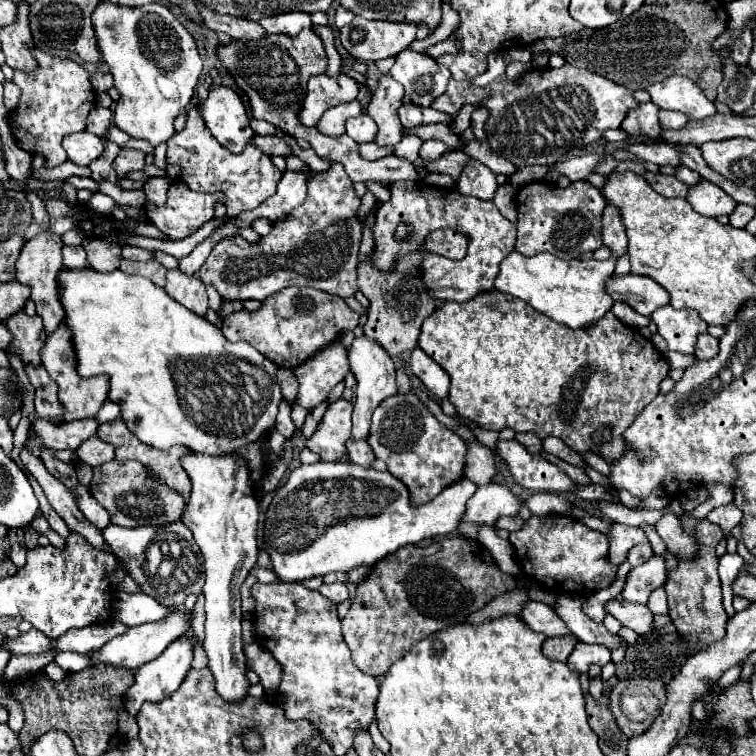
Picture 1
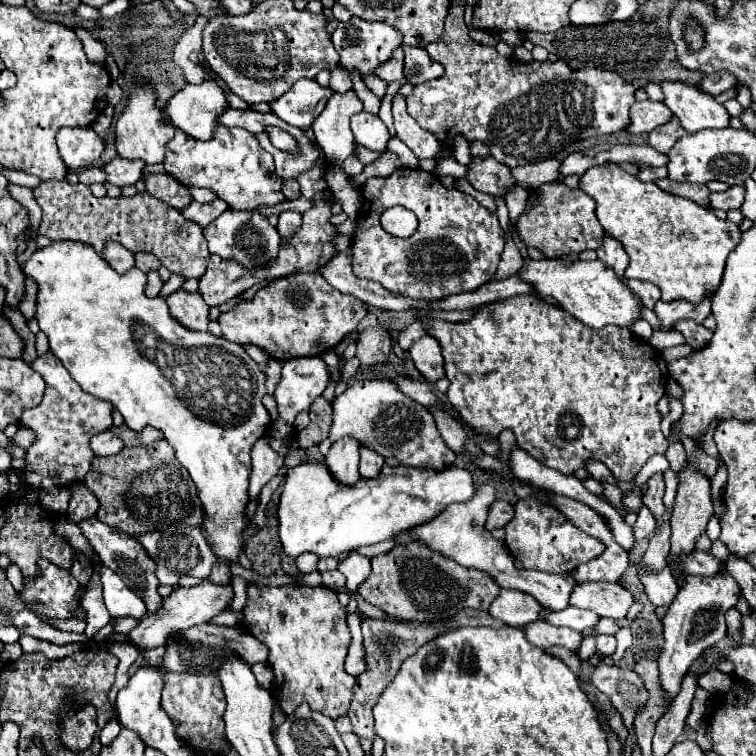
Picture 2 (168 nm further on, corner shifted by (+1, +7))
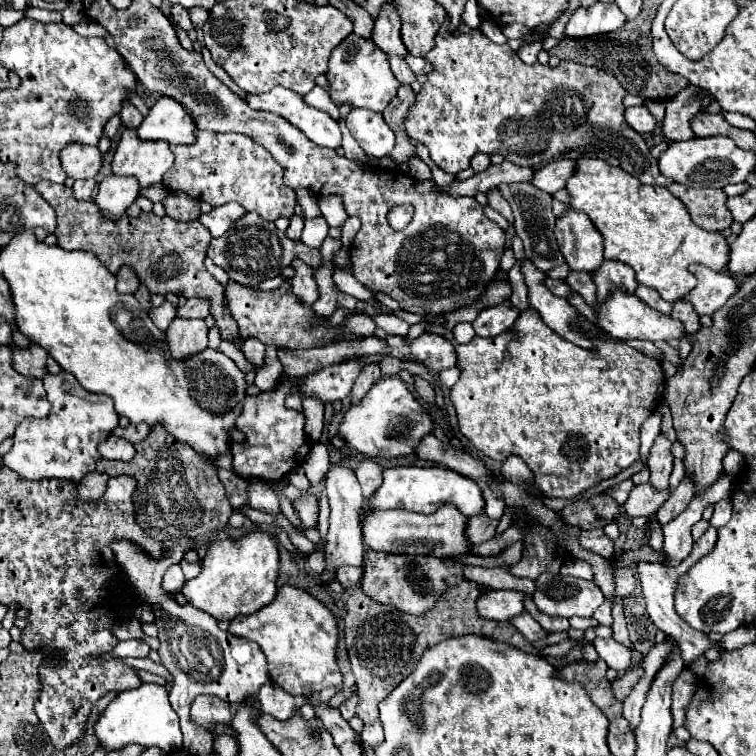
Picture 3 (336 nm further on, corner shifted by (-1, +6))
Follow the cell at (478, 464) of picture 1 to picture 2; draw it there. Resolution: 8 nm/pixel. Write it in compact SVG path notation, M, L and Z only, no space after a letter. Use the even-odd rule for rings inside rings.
M429 408L429 410L433 412L433 418L435 418L441 438L447 442L449 448L453 448L455 454L461 454L461 448L463 448L467 436L465 436L463 428L459 426L459 422L451 414L447 414L443 408Z

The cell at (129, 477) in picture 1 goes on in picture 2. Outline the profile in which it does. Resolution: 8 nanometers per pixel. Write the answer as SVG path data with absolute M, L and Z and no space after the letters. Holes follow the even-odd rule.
M167 440L151 442L151 450L147 446L133 446L123 448L117 456L95 456L83 484L99 500L97 520L125 534L141 536L143 532L163 530L175 524L203 524L203 508L195 484L189 480L189 472L175 460L175 452Z

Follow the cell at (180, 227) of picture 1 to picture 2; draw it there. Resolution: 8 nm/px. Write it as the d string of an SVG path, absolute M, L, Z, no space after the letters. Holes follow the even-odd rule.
M213 200L209 204L199 204L199 202L193 202L191 206L187 206L181 214L187 218L187 220L193 220L197 224L201 224L203 228L207 228L221 212L225 212L229 206L223 202L223 200Z

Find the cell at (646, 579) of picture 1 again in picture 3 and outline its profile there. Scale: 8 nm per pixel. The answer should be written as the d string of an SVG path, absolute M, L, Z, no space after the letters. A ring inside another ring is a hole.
M681 481L681 485L671 493L671 497L665 501L665 505L657 511L657 519L661 525L667 525L673 521L679 513L683 513L693 499L693 489L689 489L689 481Z

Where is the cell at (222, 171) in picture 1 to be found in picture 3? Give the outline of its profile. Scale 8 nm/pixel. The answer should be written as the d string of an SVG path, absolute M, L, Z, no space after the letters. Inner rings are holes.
M197 131L197 143L193 143L193 145L171 145L171 151L175 155L175 163L163 177L163 185L167 191L185 191L193 199L207 201L213 207L235 201L235 203L243 205L245 211L255 211L267 221L275 221L279 217L291 217L293 215L295 191L285 187L283 169L273 159L273 155L265 147L257 145L251 137L245 137L241 133Z

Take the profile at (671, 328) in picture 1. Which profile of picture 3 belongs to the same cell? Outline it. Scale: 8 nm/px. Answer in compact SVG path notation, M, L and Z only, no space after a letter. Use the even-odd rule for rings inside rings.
M691 265L689 271L697 277L697 287L691 289L683 301L691 303L699 315L713 315L737 291L737 283L725 273L703 265Z

